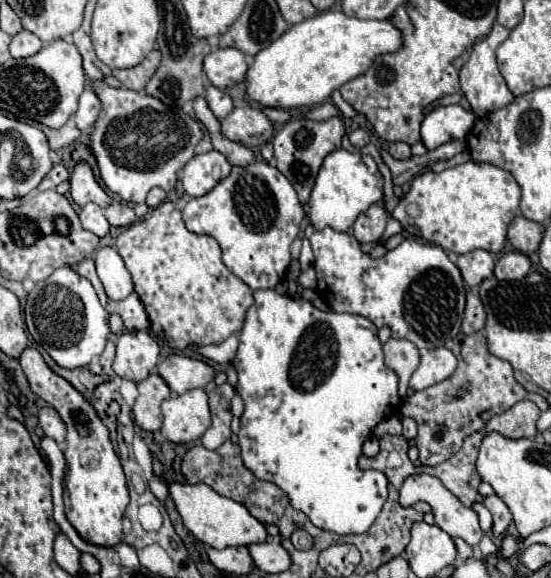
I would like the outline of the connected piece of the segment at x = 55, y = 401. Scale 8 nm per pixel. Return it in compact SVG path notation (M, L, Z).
M25 348L19 364L31 390L51 404L67 426L67 470L65 470L65 514L79 536L97 546L115 546L121 542L121 520L129 504L129 490L119 456L113 450L109 428L101 422L93 404L65 378L57 376L35 348Z

